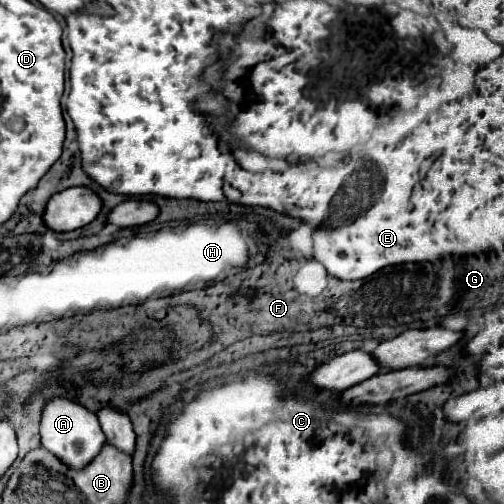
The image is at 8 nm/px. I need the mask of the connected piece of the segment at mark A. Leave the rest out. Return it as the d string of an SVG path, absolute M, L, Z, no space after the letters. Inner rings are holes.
M53 398L43 408L41 444L49 452L53 452L65 466L71 466L71 470L81 470L81 466L87 466L87 462L91 462L95 454L99 454L105 444L105 436L101 432L97 416L87 408L65 398Z

